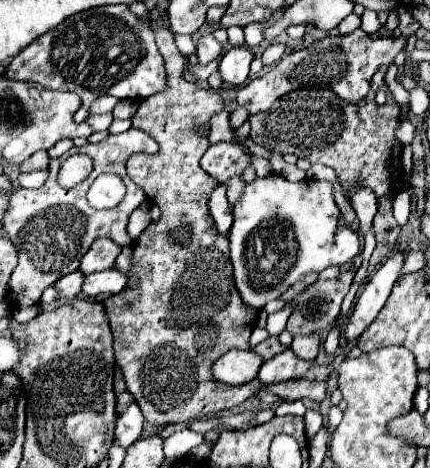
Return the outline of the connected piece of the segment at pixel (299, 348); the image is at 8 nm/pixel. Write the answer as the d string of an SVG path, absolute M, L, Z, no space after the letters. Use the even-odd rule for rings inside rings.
M298 334L294 336L294 342L290 348L298 354L298 358L316 358L320 344L322 344L320 334L306 334L306 336Z

